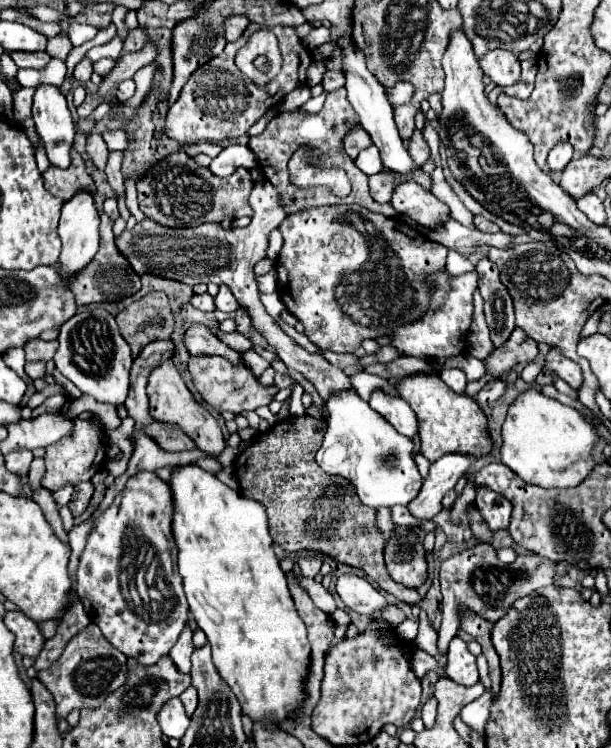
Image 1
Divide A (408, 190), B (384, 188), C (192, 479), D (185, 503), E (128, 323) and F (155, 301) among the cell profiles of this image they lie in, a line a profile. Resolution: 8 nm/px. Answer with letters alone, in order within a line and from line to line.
A
B
C D
E F

